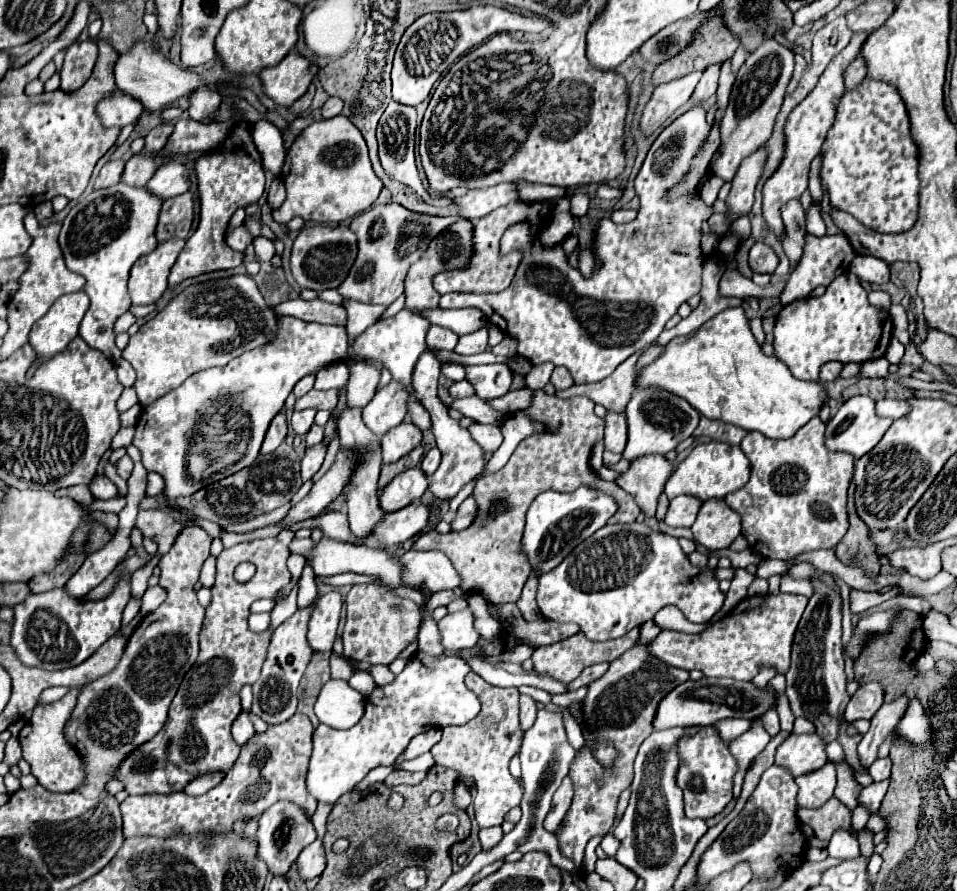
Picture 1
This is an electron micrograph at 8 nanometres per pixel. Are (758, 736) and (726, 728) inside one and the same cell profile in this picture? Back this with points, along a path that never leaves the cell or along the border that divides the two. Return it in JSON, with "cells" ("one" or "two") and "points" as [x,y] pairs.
{"cells":"two","points":[[728,741],[733,740],[733,738],[736,738],[737,736],[740,736],[743,732],[749,730],[749,722]]}

